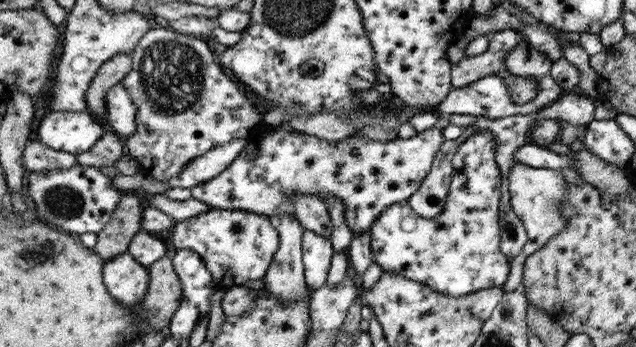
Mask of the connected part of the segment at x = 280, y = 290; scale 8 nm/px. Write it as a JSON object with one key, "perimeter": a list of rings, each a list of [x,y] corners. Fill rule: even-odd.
{"perimeter":[[[277,215],[273,218],[280,235],[280,249],[262,279],[267,292],[277,295],[281,302],[303,300],[309,296],[307,274],[301,258],[304,227],[293,215]]]}

